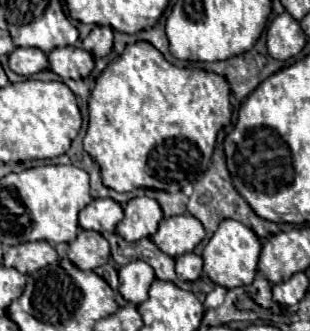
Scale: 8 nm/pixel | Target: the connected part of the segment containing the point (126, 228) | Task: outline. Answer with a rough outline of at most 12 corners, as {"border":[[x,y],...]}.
{"border":[[157,200],[127,202],[117,234],[127,242],[157,232],[163,210]]}

